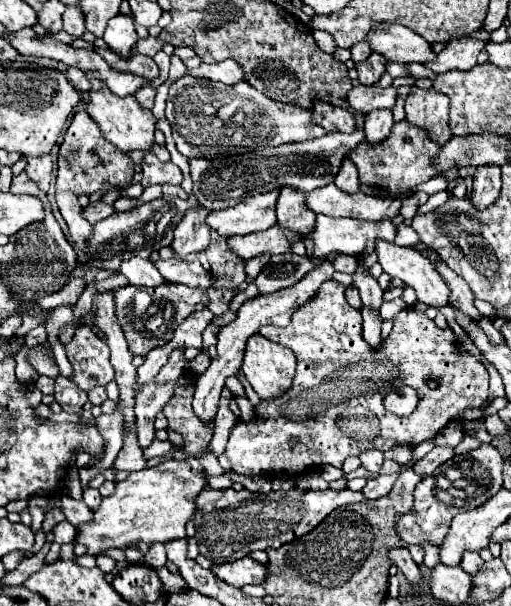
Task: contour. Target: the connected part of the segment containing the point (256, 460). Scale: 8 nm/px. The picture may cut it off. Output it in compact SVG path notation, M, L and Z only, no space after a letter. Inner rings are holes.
M328 280L308 304L292 314L292 320L286 328L260 328L260 334L264 338L282 346L290 346L290 350L298 358L298 368L294 384L288 392L284 392L284 396L268 402L262 400L258 406L254 406L254 420L244 422L240 418L232 428L224 454L230 460L230 468L234 472L246 476L298 476L308 472L308 468L316 470L324 464L342 468L348 456L358 456L368 448L386 452L396 444L418 446L424 440L432 440L450 420L458 418L464 410L480 408L486 402L488 372L478 358L454 346L456 336L450 328L442 330L426 314L414 310L414 306L406 306L394 316L394 328L388 340L380 344L380 352L372 352L372 348L362 338L362 316L356 308L348 306L344 290L346 288L342 284ZM428 378L440 380L440 386L436 390L430 390L426 384ZM398 386L414 388L420 398L416 410L406 418L400 418L382 406L384 396Z

